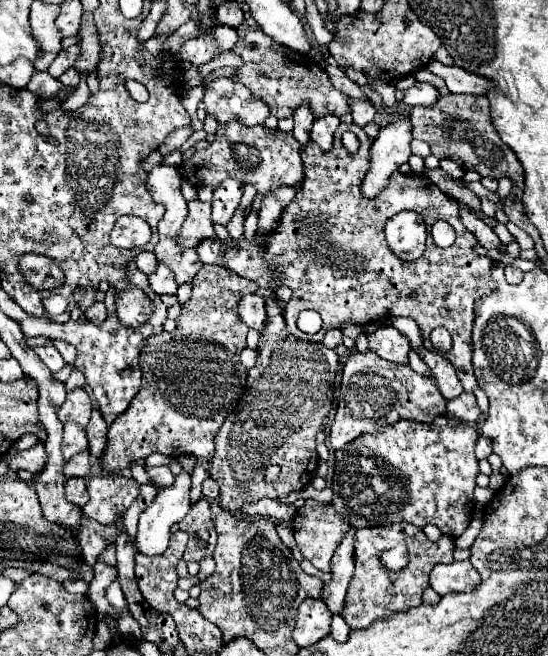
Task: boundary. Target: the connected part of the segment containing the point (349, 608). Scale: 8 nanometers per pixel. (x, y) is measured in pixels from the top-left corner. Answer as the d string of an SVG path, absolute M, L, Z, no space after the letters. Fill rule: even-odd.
M393 523L389 527L367 527L355 533L355 573L349 581L347 597L345 597L345 623L355 629L365 629L373 621L389 617L393 611L407 611L409 607L421 605L421 595L429 587L429 571L439 563L453 561L453 537L441 537L437 543L431 543L423 529L409 525L409 523ZM393 539L393 541L391 541ZM405 541L409 551L409 563L401 571L389 571L379 555L391 549L395 543Z

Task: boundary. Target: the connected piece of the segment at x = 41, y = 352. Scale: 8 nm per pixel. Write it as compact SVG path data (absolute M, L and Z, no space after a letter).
M51 343L37 347L37 355L41 357L41 361L43 361L51 371L59 371L59 369L65 365L63 357L59 355L59 351L57 351Z

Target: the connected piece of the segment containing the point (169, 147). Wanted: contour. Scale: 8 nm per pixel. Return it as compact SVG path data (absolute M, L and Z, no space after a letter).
M185 125L185 127L177 129L173 135L169 135L169 143L163 143L161 145L161 155L167 155L167 153L179 149L189 139L191 133L193 133L193 127L191 125Z

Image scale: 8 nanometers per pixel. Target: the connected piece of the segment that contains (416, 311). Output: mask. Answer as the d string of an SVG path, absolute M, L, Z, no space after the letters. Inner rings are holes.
M341 123L337 133L335 133L335 141L333 141L333 149L329 151L321 151L317 149L317 145L313 141L309 141L309 145L301 147L301 159L305 165L305 181L301 183L295 199L285 207L285 217L281 217L281 225L276 225L272 234L264 242L257 238L245 239L229 239L229 241L221 241L219 237L209 237L205 241L201 241L201 245L197 245L197 255L203 263L215 263L221 267L227 267L231 271L237 271L239 275L253 279L259 287L271 289L273 285L269 285L269 281L273 281L273 277L269 277L269 261L273 261L273 265L281 265L281 269L285 269L285 277L281 277L281 283L287 285L293 291L292 298L284 309L285 323L291 335L295 335L297 339L304 339L313 342L322 342L325 331L329 329L341 329L343 323L351 321L357 325L369 325L381 319L391 319L395 317L411 317L423 337L423 345L427 351L435 351L431 347L429 341L429 333L435 327L445 327L451 337L453 337L453 347L451 351L443 353L445 357L449 357L451 365L457 371L459 381L463 383L463 389L467 393L471 393L477 387L477 379L473 375L471 345L472 329L473 329L473 305L479 297L493 293L493 289L497 285L493 285L493 277L491 277L491 267L495 265L493 259L485 257L485 255L477 255L473 251L473 247L477 245L477 239L471 231L465 229L465 225L459 221L459 211L457 211L457 203L453 199L449 199L427 175L403 175L399 171L393 173L393 177L389 177L389 185L385 185L385 189L381 193L377 193L377 197L365 197L361 193L361 185L363 179L369 170L369 147L371 147L373 139L355 123L345 125ZM343 131L353 131L359 139L359 151L357 153L349 153L343 143L341 143L341 133ZM405 209L417 209L417 211L433 211L433 223L439 219L449 217L449 225L455 229L457 239L449 249L441 249L435 245L433 237L427 237L427 249L423 251L423 255L415 261L403 261L399 259L387 245L385 241L385 223L389 217L393 217L399 211ZM311 309L317 311L323 317L323 329L321 333L309 335L301 333L295 325L297 315L301 311Z

